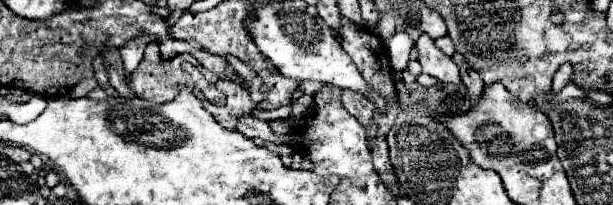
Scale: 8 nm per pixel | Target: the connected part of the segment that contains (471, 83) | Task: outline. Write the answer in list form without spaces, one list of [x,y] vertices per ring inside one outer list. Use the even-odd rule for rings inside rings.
[[[454,54],[454,56],[452,56],[452,60],[454,60],[454,62],[458,64],[458,68],[460,68],[462,84],[466,86],[466,90],[468,90],[468,94],[470,94],[470,102],[472,102],[472,104],[476,104],[476,102],[480,100],[482,90],[484,90],[484,82],[482,82],[482,78],[472,74],[472,70],[466,66],[466,62],[464,62],[464,56],[462,56],[462,54]]]

